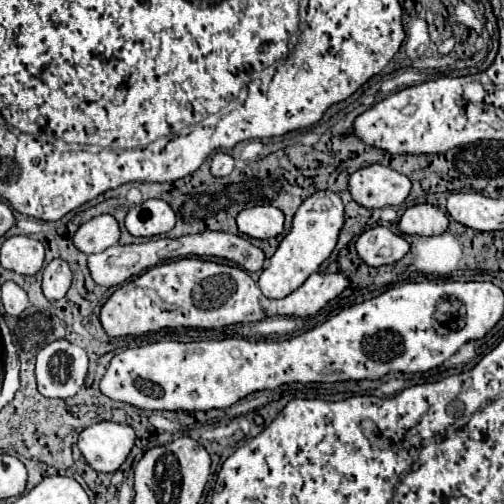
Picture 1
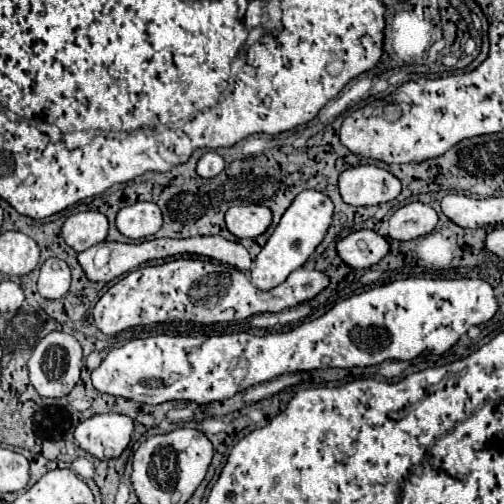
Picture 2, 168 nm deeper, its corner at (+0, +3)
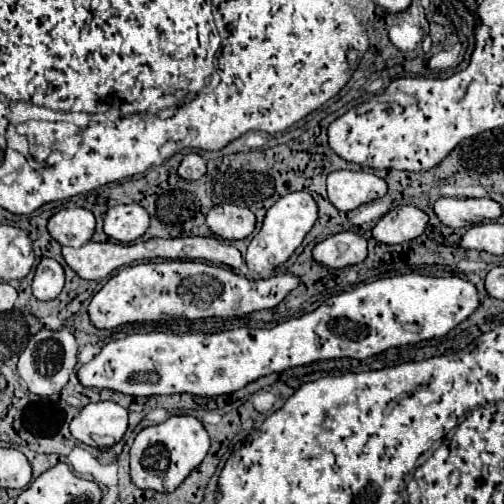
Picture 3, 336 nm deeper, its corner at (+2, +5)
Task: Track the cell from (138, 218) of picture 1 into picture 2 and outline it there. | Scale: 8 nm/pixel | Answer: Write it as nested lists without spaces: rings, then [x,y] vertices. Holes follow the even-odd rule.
[[[136,202],[126,206],[116,216],[116,228],[130,240],[152,236],[162,226],[162,212],[154,202]]]

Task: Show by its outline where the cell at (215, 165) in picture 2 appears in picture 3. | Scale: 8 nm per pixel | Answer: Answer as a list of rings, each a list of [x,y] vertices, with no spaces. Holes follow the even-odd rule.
[[[188,154],[178,166],[178,174],[186,180],[198,180],[206,174],[206,160],[200,154]]]

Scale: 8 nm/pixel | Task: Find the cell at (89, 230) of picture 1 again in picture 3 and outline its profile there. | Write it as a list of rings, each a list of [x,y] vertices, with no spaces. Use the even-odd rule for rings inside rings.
[[[66,208],[48,220],[48,232],[62,246],[80,248],[96,230],[96,216],[86,208]]]

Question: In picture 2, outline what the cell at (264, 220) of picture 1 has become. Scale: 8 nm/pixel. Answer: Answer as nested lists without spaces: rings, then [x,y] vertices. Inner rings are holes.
[[[250,204],[250,206],[232,206],[228,208],[226,228],[236,238],[256,238],[266,232],[272,222],[272,212],[266,206]]]

